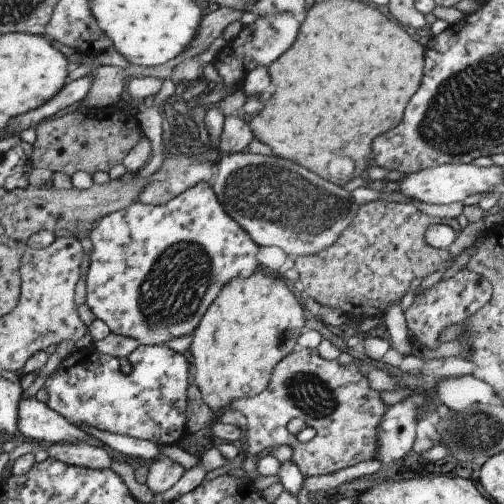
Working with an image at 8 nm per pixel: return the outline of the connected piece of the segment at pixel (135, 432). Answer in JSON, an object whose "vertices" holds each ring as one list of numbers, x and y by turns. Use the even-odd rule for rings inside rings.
{"vertices":[[94,344,71,353,45,382,49,405,75,425,88,424,162,446,184,442,190,433,188,392,194,382,194,366,188,355,166,345,140,345,127,359,131,372,124,370,120,358,103,354]]}

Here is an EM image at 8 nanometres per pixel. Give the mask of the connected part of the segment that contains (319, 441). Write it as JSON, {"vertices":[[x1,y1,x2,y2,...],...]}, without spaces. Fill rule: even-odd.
{"vertices":[[304,347,300,351,294,351,278,364,272,384,266,392,258,396,234,400,231,408,244,418,246,426,244,445,247,447,247,454,242,468,249,477,256,478,259,475,258,463,266,452,284,444,292,446,294,450,292,459,298,464,302,476,308,477,332,474,378,456,378,426,383,422,384,412,388,406,382,402,380,392,368,386,367,376,356,367,357,363,342,366,337,360,324,360,318,354,317,348],[296,418,301,418,305,427,314,428,316,434,311,440,301,442,298,440,298,434,290,430,290,422]]}

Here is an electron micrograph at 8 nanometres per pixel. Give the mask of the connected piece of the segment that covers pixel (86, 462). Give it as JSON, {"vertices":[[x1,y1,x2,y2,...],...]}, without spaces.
{"vertices":[[66,442,52,444,46,448,49,456,66,464,88,466,88,468,112,468,115,453,102,444]]}

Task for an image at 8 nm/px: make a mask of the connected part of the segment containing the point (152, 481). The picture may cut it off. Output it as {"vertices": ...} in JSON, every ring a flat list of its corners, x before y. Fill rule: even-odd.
{"vertices":[[162,456,160,460,156,460,151,466,148,475,149,488,157,497,161,497,163,493,172,490,182,478,186,468,172,460,168,456]]}

